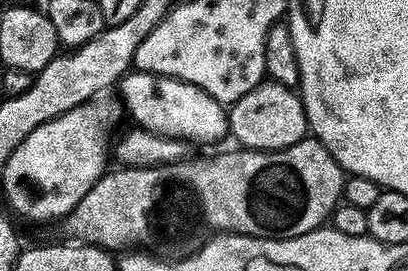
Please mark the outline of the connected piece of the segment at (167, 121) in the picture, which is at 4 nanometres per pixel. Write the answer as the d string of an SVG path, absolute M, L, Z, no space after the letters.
M134 69L119 83L119 101L143 130L162 134L164 138L180 138L186 143L217 142L229 134L229 116L219 100L207 96L203 88L187 84L178 78L159 76Z

